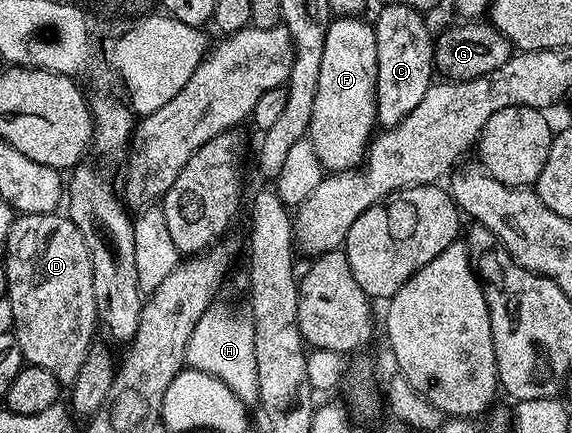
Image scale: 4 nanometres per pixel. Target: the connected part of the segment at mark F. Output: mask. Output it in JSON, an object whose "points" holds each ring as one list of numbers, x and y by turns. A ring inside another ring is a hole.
{"points":[[334,18,323,41,323,65,319,65,319,89,315,89,315,109,311,109,307,138,322,168,329,173,360,167,378,126,377,46,373,23,363,20]]}

